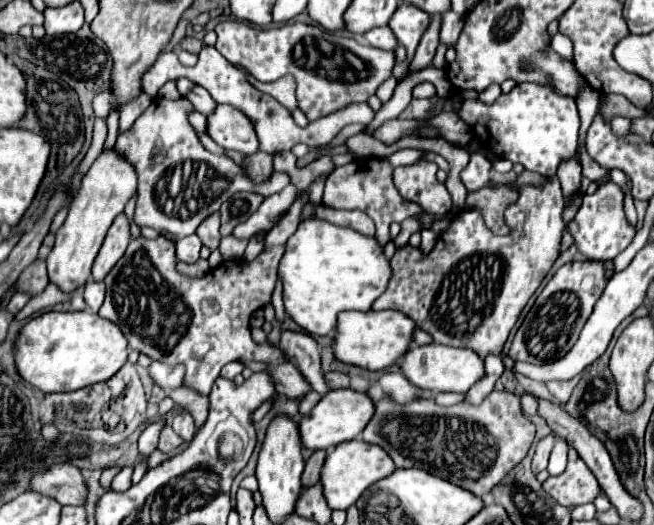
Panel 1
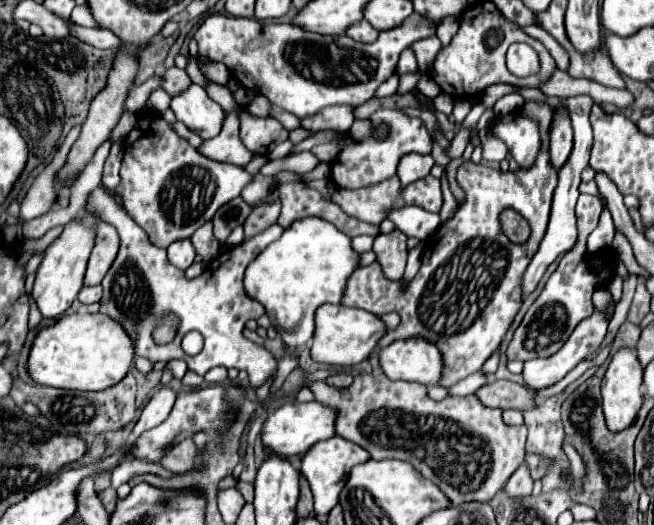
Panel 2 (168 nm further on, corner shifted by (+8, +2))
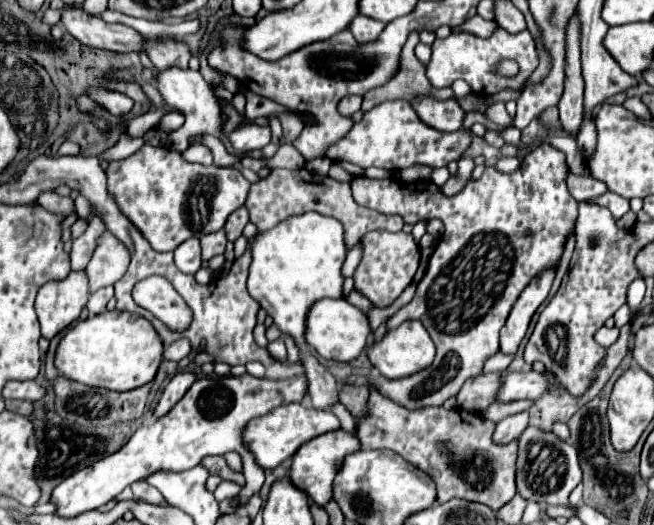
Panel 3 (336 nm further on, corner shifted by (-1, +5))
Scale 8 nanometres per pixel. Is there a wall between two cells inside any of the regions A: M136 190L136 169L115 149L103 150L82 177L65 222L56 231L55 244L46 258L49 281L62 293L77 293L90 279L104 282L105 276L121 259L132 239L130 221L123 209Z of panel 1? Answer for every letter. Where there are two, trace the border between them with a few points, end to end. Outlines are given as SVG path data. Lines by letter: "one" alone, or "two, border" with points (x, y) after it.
A: two, border (122, 212), (112, 221), (102, 240), (92, 262), (91, 278)

